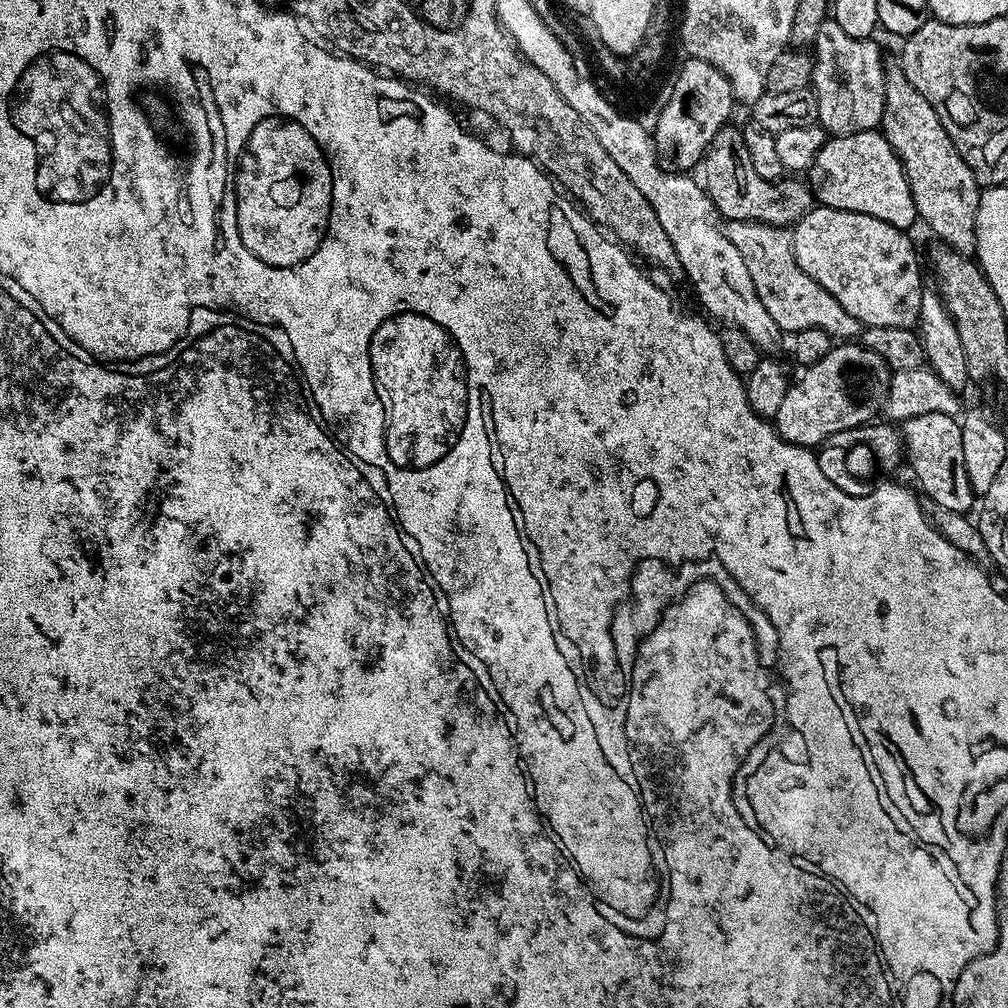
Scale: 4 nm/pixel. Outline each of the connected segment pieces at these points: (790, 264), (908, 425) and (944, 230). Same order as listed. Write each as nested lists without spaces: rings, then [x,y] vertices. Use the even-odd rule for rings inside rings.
[[[730,220],[723,225],[726,238],[738,246],[745,260],[748,261],[750,278],[754,278],[754,290],[758,290],[758,298],[762,298],[762,306],[778,322],[781,333],[795,334],[802,330],[817,328],[825,331],[830,337],[840,342],[852,342],[861,335],[862,326],[854,314],[850,314],[830,294],[830,290],[822,290],[802,266],[798,266],[798,258],[794,258],[792,233],[788,228],[776,228],[773,224],[750,222],[749,220]]]
[[[921,414],[902,424],[902,448],[906,460],[912,463],[912,472],[920,483],[919,491],[929,496],[935,507],[971,513],[978,497],[972,491],[970,478],[966,478],[966,458],[962,455],[960,420],[946,414]],[[904,428],[904,432],[903,432]]]
[[[899,63],[887,65],[884,73],[886,102],[880,128],[896,157],[902,162],[904,173],[914,198],[916,215],[928,223],[928,228],[956,252],[972,254],[976,251],[976,215],[982,191],[972,167],[958,154],[946,126],[938,118],[934,106],[914,90]]]

